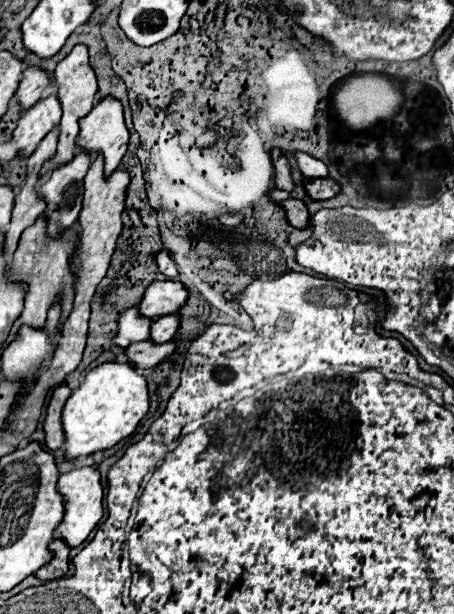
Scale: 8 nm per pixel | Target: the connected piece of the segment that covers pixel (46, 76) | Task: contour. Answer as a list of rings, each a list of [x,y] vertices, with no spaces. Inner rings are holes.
[[[28,66],[24,70],[24,74],[22,74],[20,88],[16,92],[16,100],[20,102],[22,110],[34,106],[40,100],[42,92],[46,92],[50,88],[52,80],[54,80],[54,74],[46,72],[44,68],[40,68],[40,66]]]

